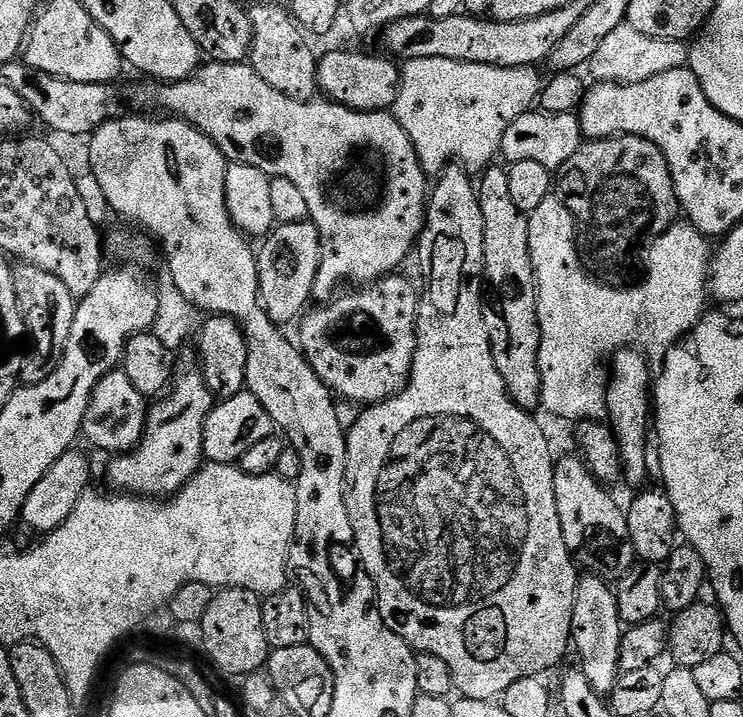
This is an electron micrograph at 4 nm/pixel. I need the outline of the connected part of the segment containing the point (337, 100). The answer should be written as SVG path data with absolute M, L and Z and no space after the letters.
M328 52L321 55L316 69L316 76L320 79L319 91L331 103L356 112L389 111L399 90L401 69L395 59L384 56L367 56L364 52Z

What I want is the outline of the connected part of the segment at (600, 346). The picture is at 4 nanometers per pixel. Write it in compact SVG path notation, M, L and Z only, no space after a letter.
M559 195L548 196L546 202L542 202L538 210L527 213L527 217L530 258L536 275L536 305L540 323L538 350L538 370L542 378L540 408L560 420L607 421L606 394L610 372L600 363L604 359L605 363L622 348L635 348L649 358L655 356L662 358L696 327L700 317L705 315L704 303L710 300L713 245L708 245L711 244L709 237L701 234L694 225L687 222L671 224L647 249L648 277L644 281L641 279L635 286L613 286L601 282L586 271L576 242L576 220Z

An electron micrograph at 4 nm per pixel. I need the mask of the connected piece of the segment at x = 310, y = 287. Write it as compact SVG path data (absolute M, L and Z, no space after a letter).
M303 220L273 227L261 244L256 253L260 303L275 324L287 326L303 317L312 300L320 265L320 235L315 224Z

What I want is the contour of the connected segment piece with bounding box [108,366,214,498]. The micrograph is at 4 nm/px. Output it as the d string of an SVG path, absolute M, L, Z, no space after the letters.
M181 367L177 371L170 391L163 398L157 399L149 407L148 421L144 427L144 439L131 451L115 457L116 460L108 468L108 480L115 491L120 494L131 494L145 498L167 498L183 490L186 482L199 472L204 459L204 423L214 407L214 397L206 386L203 371L199 367Z

